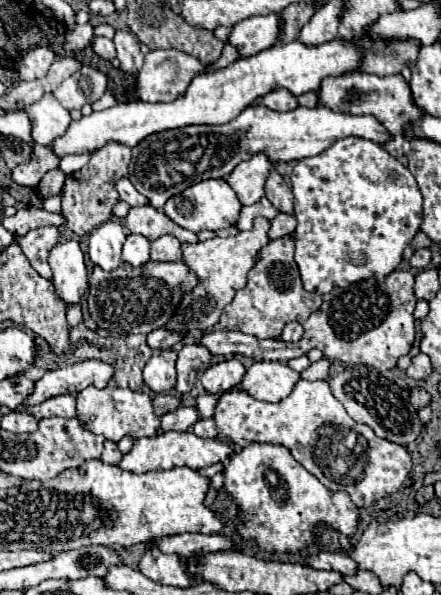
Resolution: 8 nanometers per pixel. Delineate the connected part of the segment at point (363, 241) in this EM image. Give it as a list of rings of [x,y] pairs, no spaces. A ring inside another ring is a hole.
[[[356,136],[342,138],[334,142],[330,150],[324,150],[314,158],[298,160],[290,180],[296,196],[294,216],[298,222],[294,230],[294,260],[308,292],[326,294],[332,288],[344,288],[368,278],[384,280],[400,266],[406,246],[412,242],[422,224],[422,194],[412,172],[390,156],[380,144]]]

